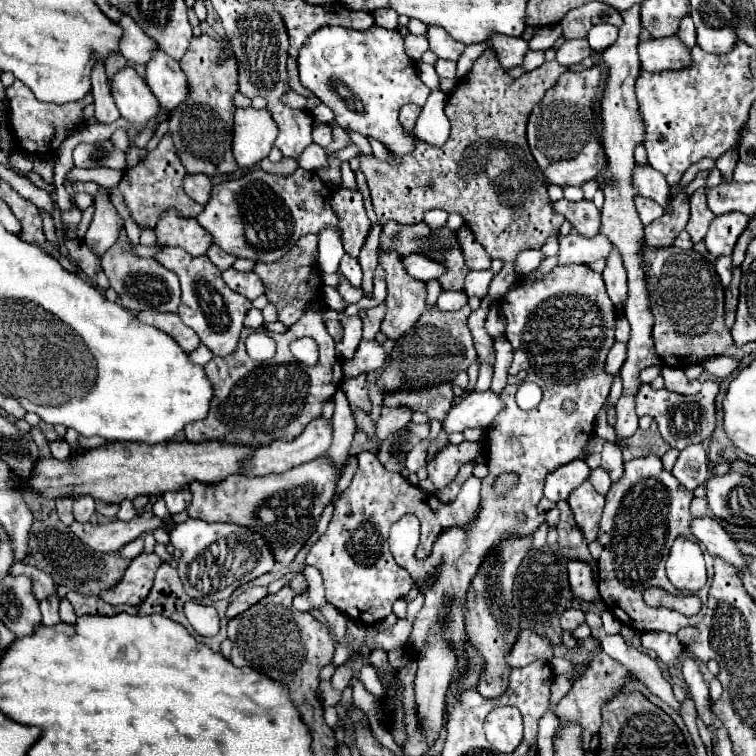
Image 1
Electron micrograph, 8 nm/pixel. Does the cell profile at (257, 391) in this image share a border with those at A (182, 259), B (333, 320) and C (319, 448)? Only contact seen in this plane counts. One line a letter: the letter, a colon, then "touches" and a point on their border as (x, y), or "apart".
A: touches (236, 347)
B: touches (326, 326)
C: touches (286, 439)

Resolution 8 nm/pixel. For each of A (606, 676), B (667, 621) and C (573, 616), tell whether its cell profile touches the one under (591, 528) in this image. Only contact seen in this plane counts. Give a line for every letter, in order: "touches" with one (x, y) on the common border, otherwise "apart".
A: apart
B: touches (600, 517)
C: apart

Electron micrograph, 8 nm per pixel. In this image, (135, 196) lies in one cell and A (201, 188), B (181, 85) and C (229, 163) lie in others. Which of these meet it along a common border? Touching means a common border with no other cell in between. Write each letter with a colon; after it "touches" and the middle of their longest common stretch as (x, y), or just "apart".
A: touches (187, 194)
B: apart
C: touches (176, 152)

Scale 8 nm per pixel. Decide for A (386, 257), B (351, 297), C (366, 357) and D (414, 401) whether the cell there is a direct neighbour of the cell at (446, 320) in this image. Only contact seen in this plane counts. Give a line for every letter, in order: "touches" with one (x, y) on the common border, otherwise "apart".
A: touches (412, 325)
B: apart
C: touches (384, 364)
D: touches (404, 390)

